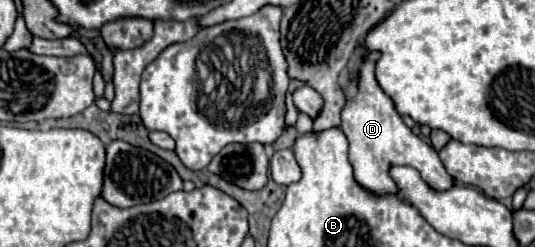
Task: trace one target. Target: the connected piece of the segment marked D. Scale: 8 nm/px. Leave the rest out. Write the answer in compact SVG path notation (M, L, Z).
M367 51L359 63L357 69L357 93L345 101L345 107L341 111L341 131L349 139L349 161L355 169L355 179L361 183L365 189L385 195L385 193L395 193L397 195L397 185L389 177L389 167L391 165L409 165L415 167L421 177L437 191L445 191L453 185L451 175L445 171L437 151L419 139L401 119L397 113L393 101L383 93L375 79L375 63L379 59L379 51Z

